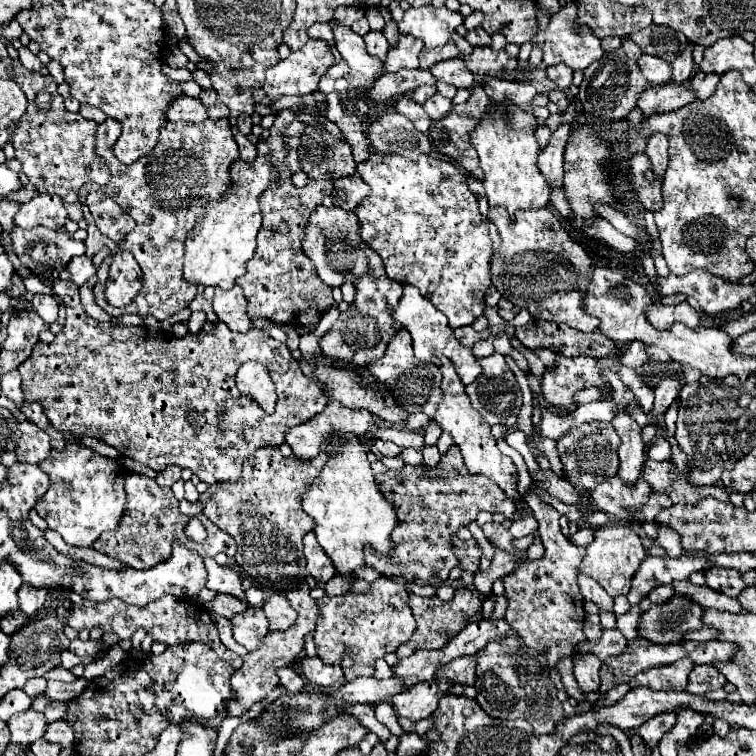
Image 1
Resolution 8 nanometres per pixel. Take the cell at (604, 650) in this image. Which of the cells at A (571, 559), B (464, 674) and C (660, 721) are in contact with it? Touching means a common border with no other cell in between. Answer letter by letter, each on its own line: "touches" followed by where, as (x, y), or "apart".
A: touches (579, 643)
B: apart
C: apart

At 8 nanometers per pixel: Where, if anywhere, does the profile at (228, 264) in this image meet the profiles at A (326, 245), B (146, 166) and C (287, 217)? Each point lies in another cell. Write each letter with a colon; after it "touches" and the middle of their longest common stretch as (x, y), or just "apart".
A: apart
B: touches (198, 220)
C: touches (256, 239)

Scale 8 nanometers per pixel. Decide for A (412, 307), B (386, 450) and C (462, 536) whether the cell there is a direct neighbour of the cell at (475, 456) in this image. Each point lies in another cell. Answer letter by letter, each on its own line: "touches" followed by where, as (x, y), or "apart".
A: touches (452, 364)
B: apart
C: apart

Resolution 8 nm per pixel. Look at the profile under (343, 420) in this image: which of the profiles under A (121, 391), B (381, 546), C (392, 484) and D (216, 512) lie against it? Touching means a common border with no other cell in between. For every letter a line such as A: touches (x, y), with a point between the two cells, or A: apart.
A: touches (307, 420)
B: touches (340, 433)
C: apart
D: touches (306, 458)

